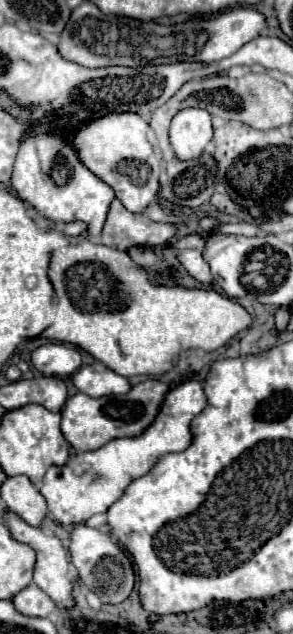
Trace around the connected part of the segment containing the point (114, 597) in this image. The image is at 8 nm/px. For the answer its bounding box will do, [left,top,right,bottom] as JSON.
[70,525,134,603]

